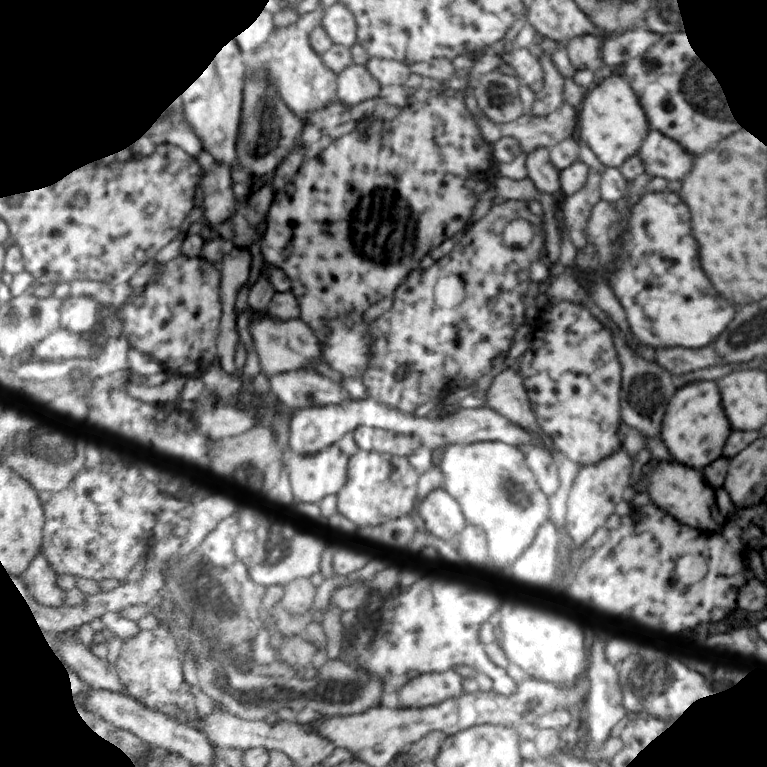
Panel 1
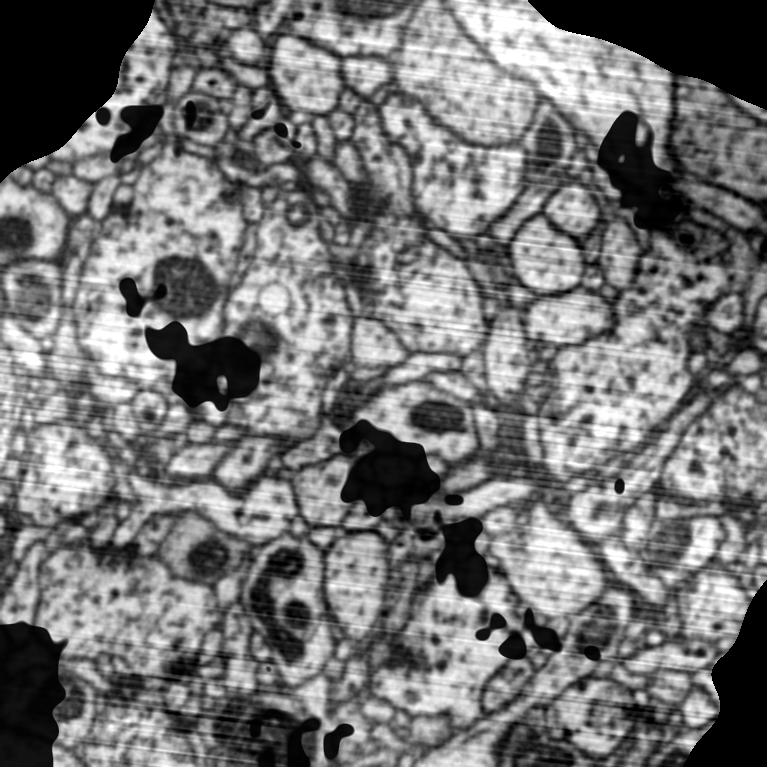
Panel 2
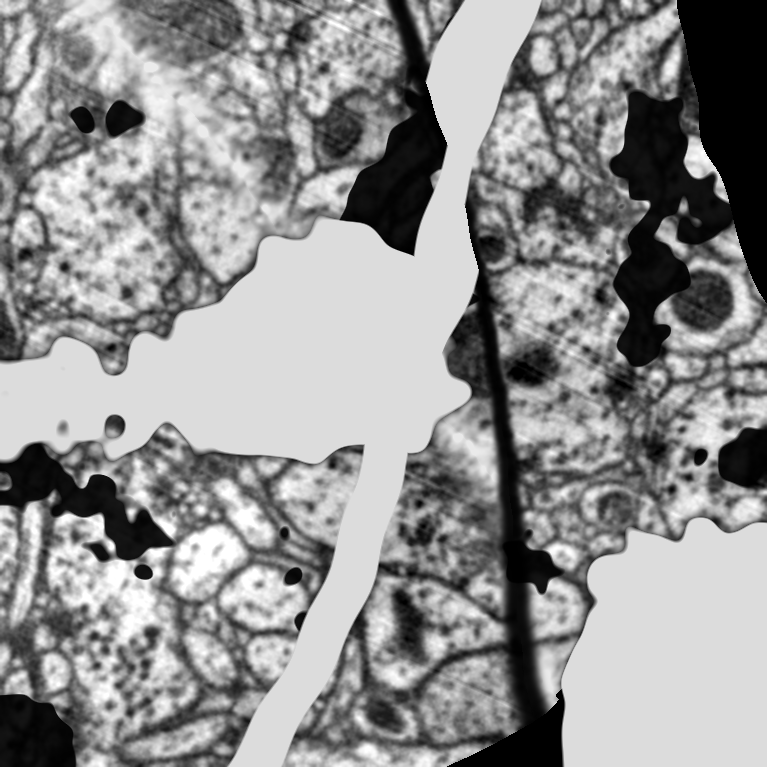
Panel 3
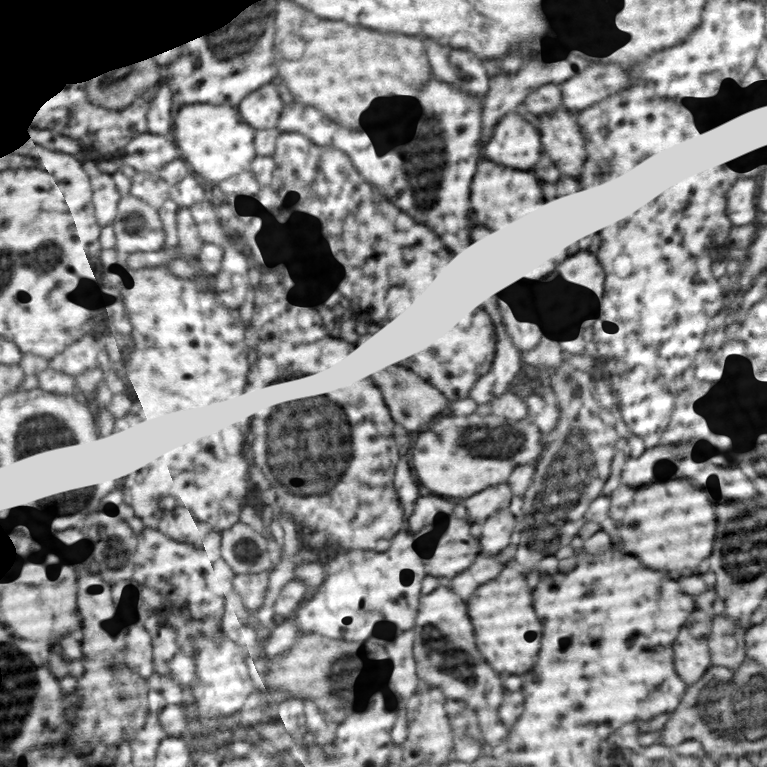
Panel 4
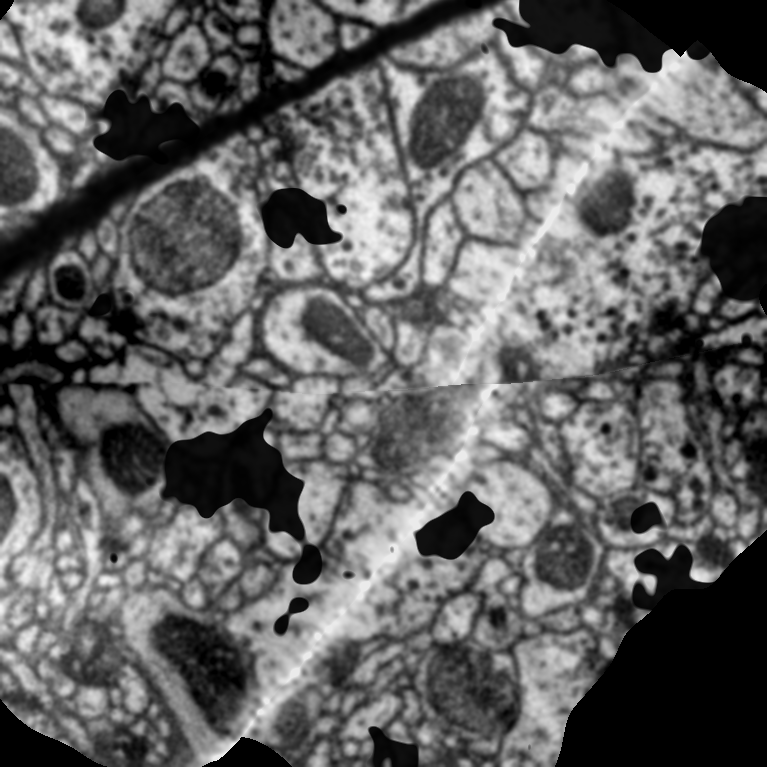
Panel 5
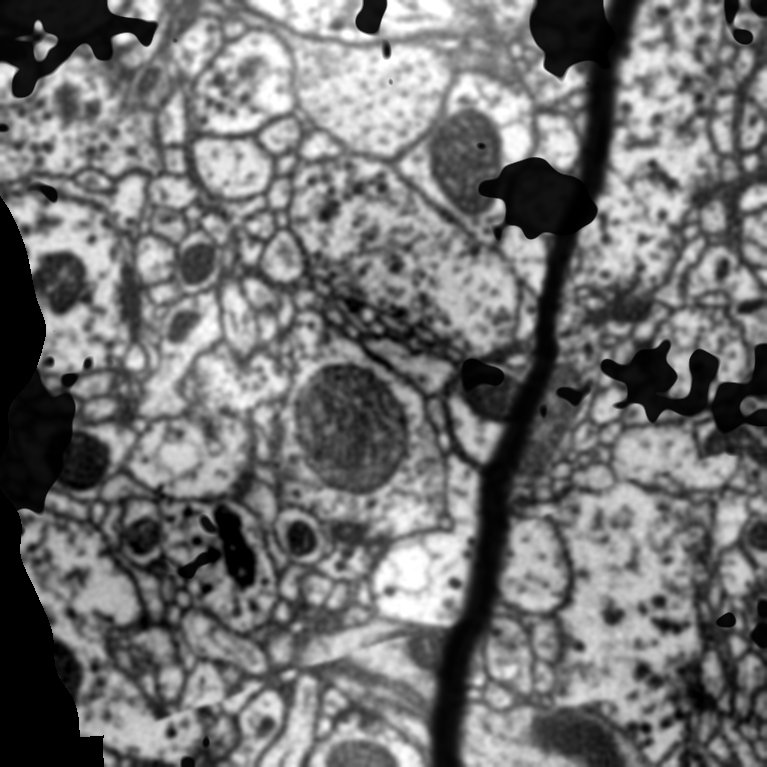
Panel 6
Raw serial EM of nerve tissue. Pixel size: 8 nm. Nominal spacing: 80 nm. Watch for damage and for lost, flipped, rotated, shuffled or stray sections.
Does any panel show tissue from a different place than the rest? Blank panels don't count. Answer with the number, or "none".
none

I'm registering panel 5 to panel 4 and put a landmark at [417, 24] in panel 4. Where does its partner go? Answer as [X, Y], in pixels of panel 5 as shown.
[507, 7]

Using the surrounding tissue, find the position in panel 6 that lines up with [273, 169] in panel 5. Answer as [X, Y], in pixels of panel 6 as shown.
[356, 313]

